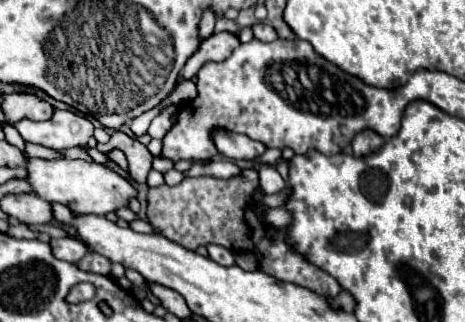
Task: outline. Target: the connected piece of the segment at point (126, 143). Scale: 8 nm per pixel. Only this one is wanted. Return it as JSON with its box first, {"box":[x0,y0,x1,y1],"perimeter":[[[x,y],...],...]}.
{"box":[96,131,154,183],"perimeter":[[[114,131],[110,141],[106,145],[97,143],[96,149],[102,153],[110,153],[114,149],[120,149],[126,155],[130,177],[136,183],[146,183],[146,177],[148,177],[148,171],[152,169],[154,157],[150,155],[148,147],[142,145],[136,137],[128,137],[122,131]]]}

